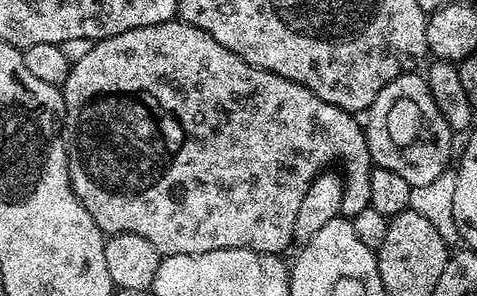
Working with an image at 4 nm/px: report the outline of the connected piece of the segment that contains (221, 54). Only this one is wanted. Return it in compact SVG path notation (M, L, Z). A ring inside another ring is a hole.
M180 18L162 24L139 26L135 30L127 30L106 40L90 43L87 54L72 61L63 85L63 135L65 150L69 154L71 186L79 202L83 202L87 214L91 214L95 226L99 226L106 234L139 234L139 238L147 238L147 242L151 242L151 246L155 246L155 250L160 252L162 257L175 254L207 254L211 250L232 248L284 253L285 245L294 243L295 217L304 195L307 194L309 183L318 173L336 165L333 164L336 160L342 164L340 167L343 169L345 182L341 215L351 218L370 208L371 170L375 165L365 141L362 121L352 112L344 112L331 103L323 102L323 98L319 98L301 84L284 80L279 74L243 62L243 58L231 54L227 46L219 46L219 42L211 38L211 34L183 23Z

